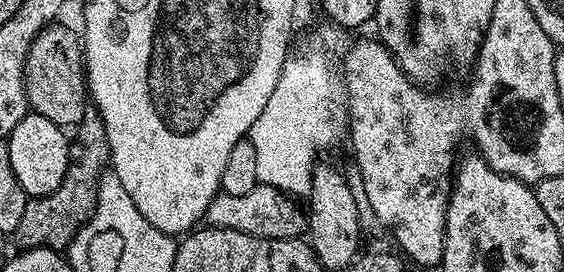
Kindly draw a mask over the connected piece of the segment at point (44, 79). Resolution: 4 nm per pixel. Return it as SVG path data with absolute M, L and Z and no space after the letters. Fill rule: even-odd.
M52 24L33 40L25 60L25 92L28 107L34 113L53 120L53 124L74 128L85 116L89 104L87 76L83 65L83 43L80 35L67 26Z

